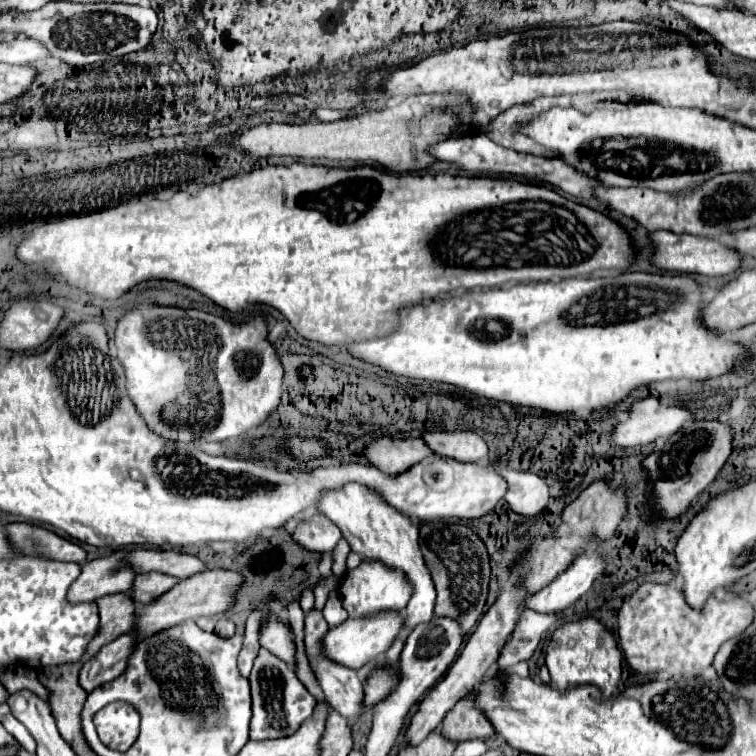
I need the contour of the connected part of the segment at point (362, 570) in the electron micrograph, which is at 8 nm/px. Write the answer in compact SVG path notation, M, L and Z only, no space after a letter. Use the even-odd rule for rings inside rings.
M361 560L361 564L353 570L347 570L339 584L339 592L343 598L343 608L351 618L369 616L381 610L403 610L413 594L413 586L409 586L407 576L399 568L389 568L381 560Z

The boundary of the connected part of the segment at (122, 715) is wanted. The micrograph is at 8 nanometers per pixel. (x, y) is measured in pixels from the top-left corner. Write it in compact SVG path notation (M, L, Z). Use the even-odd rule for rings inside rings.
M113 702L95 714L95 726L105 746L125 752L139 736L139 714L127 702Z

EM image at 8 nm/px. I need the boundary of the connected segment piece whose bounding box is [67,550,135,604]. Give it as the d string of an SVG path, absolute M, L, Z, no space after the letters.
M119 550L107 558L95 558L91 562L85 562L81 566L81 574L69 586L67 598L77 604L97 600L107 594L129 592L129 584L133 584L135 574L127 564L121 562L125 554L127 552Z

